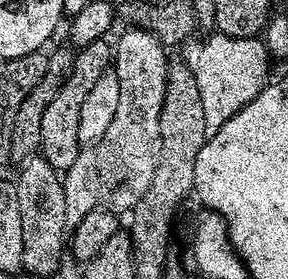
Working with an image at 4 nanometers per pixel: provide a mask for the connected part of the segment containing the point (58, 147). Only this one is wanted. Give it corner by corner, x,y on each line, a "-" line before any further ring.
97,40
77,49
74,62
67,71
66,79
62,81
52,102
48,102
48,110
44,110
44,118
40,118
40,155
53,168
57,168
59,173
65,174
78,157
80,106
84,106
84,98
88,98
92,86
96,86
96,82
100,82
100,78
111,67
112,48
108,45
106,40

